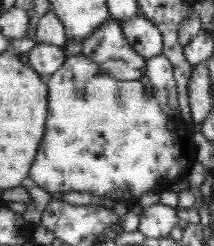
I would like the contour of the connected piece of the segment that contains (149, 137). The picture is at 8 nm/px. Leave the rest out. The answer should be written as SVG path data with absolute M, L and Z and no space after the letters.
M80 53L73 57L66 58L63 65L50 76L46 77L45 82L48 87L48 110L46 132L43 134L42 142L39 144L37 155L31 164L29 175L38 185L45 191L52 193L70 191L88 191L99 197L110 198L120 202L121 204L129 199L139 199L147 191L161 193L170 189L178 180L185 177L191 169L191 165L197 160L197 152L195 151L195 143L193 142L193 133L187 129L185 121L179 121L169 117L163 108L156 105L155 98L151 95L152 88L150 84L141 84L139 80L119 80L113 78L108 73L103 73L94 61L91 61L85 54Z

